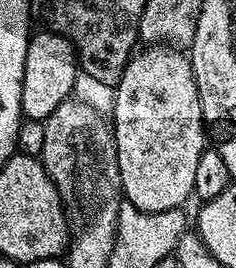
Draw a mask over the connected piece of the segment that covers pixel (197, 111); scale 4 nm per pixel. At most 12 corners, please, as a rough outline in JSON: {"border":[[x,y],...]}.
{"border":[[154,43],[114,91],[120,193],[182,209],[208,134],[190,59]]}

